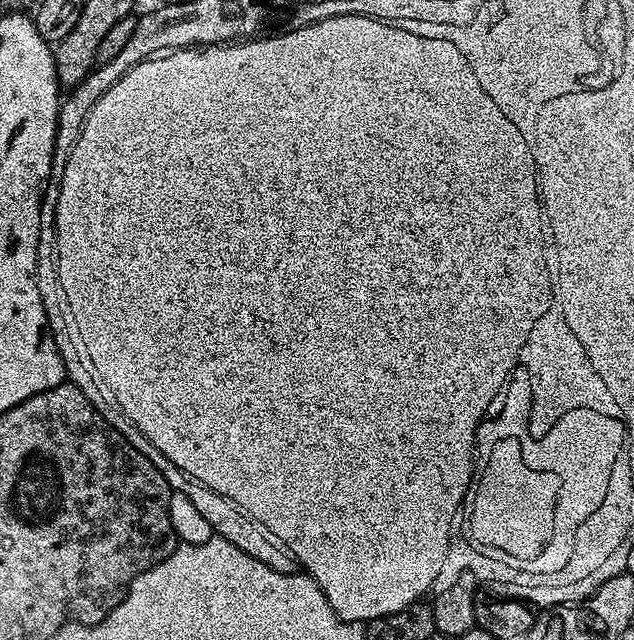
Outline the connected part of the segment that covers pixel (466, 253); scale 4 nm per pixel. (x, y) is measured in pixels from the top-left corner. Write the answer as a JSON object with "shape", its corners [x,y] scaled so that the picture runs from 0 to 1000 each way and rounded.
{"shape":[[[558,25],[558,27],[554,27],[554,28],[517,28],[517,30],[516,30],[516,31],[509,31],[509,33],[508,33],[508,34],[498,34],[498,36],[497,36],[497,38],[491,38],[491,39],[489,39],[489,41],[479,41],[479,42],[478,42],[478,44],[472,44],[472,45],[470,45],[470,47],[461,47],[461,48],[459,48],[459,50],[453,50],[453,52],[451,52],[451,53],[432,53],[432,55],[429,55],[429,56],[420,56],[420,58],[416,58],[416,59],[402,59],[402,61],[397,61],[397,63],[369,63],[369,64],[366,64],[366,66],[363,66],[363,67],[360,67],[360,69],[338,69],[338,70],[333,70],[333,72],[312,72],[312,73],[309,73],[309,75],[287,75],[287,77],[282,77],[282,78],[274,78],[274,80],[271,80],[271,81],[260,81],[260,83],[256,83],[256,84],[254,84],[254,86],[252,86],[252,88],[243,88],[243,89],[240,89],[240,91],[235,91],[235,92],[233,92],[233,94],[232,94],[232,95],[229,95],[229,97],[221,97],[221,98],[219,98],[219,100],[213,100],[213,102],[211,102],[211,103],[210,103],[210,105],[207,105],[207,108],[205,108],[205,109],[203,109],[203,111],[200,111],[200,114],[197,114],[197,117],[194,117],[194,119],[192,119],[192,120],[191,120],[191,122],[189,122],[189,123],[188,123],[188,125],[181,125],[181,131],[175,131],[175,138],[169,138],[169,144],[162,144],[162,150],[156,150],[156,156],[150,156],[150,169],[144,169],[144,175],[142,175],[142,177],[140,177],[140,180],[139,180],[139,181],[136,181],[136,183],[134,183],[134,192],[132,192],[132,194],[131,194],[131,200],[129,200],[129,202],[128,202],[128,205],[126,205],[126,206],[125,206],[125,219],[118,219],[118,231],[112,231],[112,238],[110,238],[110,239],[109,239],[109,248],[107,248],[107,250],[106,250],[106,256],[104,256],[104,258],[103,258],[103,261],[101,261],[101,263],[99,263],[99,281],[98,281],[98,283],[96,283],[96,284],[95,284],[95,286],[96,286],[96,298],[95,298],[95,300],[93,300],[93,313],[91,313],[91,314],[90,314],[90,323],[88,323],[88,325],[87,325],[87,344],[88,344],[88,345],[90,345],[90,350],[88,350],[88,355],[90,355],[90,423],[91,423],[91,425],[93,425],[93,444],[99,444],[99,458],[103,458],[103,461],[106,461],[106,470],[109,470],[109,473],[110,473],[110,475],[112,475],[112,488],[114,488],[114,489],[115,489],[115,492],[117,492],[117,494],[118,494],[118,506],[120,506],[120,509],[123,509],[123,513],[125,513],[125,519],[126,519],[126,522],[129,522],[129,523],[131,523],[131,538],[132,538],[132,539],[134,539],[134,548],[136,548],[136,550],[137,550],[137,556],[144,556],[144,569],[150,569],[150,581],[156,581],[156,588],[158,588],[158,589],[159,589],[159,592],[161,592],[161,594],[162,594],[162,600],[164,600],[164,602],[166,602],[166,605],[169,605],[169,608],[172,608],[172,611],[175,611],[175,614],[178,614],[178,617],[180,617],[180,619],[181,619],[181,625],[183,625],[183,627],[185,627],[185,630],[186,630],[186,631],[188,631],[188,638],[189,638],[189,639],[191,639],[191,641],[192,641],[192,642],[194,642],[194,645],[196,645],[196,647],[197,647],[197,648],[200,648],[200,652],[203,652],[203,655],[205,655],[205,656],[207,656],[207,663],[213,663],[213,669],[219,669],[219,675],[226,675],[226,681],[232,681],[232,688],[238,688],[238,694],[244,694],[244,700],[251,700],[251,706],[257,706],[257,713],[263,713],[263,719],[270,719],[270,725],[276,725],[276,731],[282,731],[282,733],[284,733],[284,734],[287,734],[287,736],[289,736],[289,738],[295,738],[295,739],[297,739],[297,741],[298,741],[298,742],[301,742],[301,745],[303,745],[303,747],[306,747],[306,748],[308,748],[308,750],[309,750],[309,752],[311,752],[311,753],[319,753],[319,755],[320,755],[320,758],[322,758],[322,759],[325,759],[325,761],[326,761],[326,763],[333,763],[333,764],[334,764],[334,766],[338,766],[338,767],[339,767],[339,769],[345,769],[345,775],[352,775],[352,777],[355,777],[355,778],[356,778],[356,781],[360,781],[360,783],[361,783],[361,784],[364,784],[364,786],[368,786],[368,788],[369,788],[369,789],[371,789],[371,791],[372,791],[372,792],[374,792],[374,794],[375,794],[375,795],[379,795],[379,797],[380,797],[380,798],[385,798],[385,800],[386,800],[386,803],[390,803],[390,805],[393,805],[393,806],[394,806],[394,808],[396,808],[396,809],[397,809],[397,811],[399,811],[399,814],[401,814],[401,816],[404,816],[404,817],[405,817],[405,819],[407,819],[407,822],[410,822],[410,823],[412,823],[412,827],[413,827],[413,828],[416,828],[416,830],[418,830],[418,831],[420,831],[420,833],[421,833],[421,834],[423,834],[423,836],[424,836],[424,838],[426,838],[426,839],[427,839],[427,841],[429,841],[429,842],[432,842],[432,844],[435,844],[435,845],[437,845],[437,847],[438,847],[438,848],[442,848],[442,852],[443,852],[443,853],[446,853],[446,855],[448,855],[448,856],[450,856],[450,859],[453,859],[453,861],[454,861],[454,863],[456,863],[456,866],[459,866],[459,867],[461,867],[461,869],[462,869],[462,872],[464,872],[464,873],[465,873],[465,875],[467,875],[467,878],[468,878],[468,881],[470,881],[470,886],[473,886],[473,889],[475,889],[475,891],[476,891],[476,892],[479,892],[479,895],[483,895],[483,897],[486,897],[486,898],[487,898],[487,900],[489,900],[489,902],[492,902],[492,903],[494,903],[494,905],[495,905],[495,906],[497,906],[497,911],[500,911],[500,914],[502,914],[502,916],[503,916],[503,919],[506,919],[506,920],[508,920],[508,923],[509,923],[509,927],[513,927],[513,928],[514,928],[514,934],[516,934],[516,938],[519,938],[519,939],[521,939],[521,944],[522,944],[522,950],[525,950],[525,952],[527,952],[527,953],[528,953],[528,956],[530,956],[530,958],[532,958],[532,959],[533,959],[533,963],[536,963],[536,964],[538,964],[538,966],[539,966],[539,969],[541,969],[541,970],[547,970],[547,972],[565,972],[565,973],[571,973],[571,975],[574,975],[574,973],[577,973],[577,972],[582,972],[582,970],[584,970],[584,969],[587,969],[587,966],[596,966],[596,964],[598,964],[598,963],[610,963],[610,961],[612,961],[612,959],[615,959],[615,958],[617,958],[617,956],[629,956],[629,955],[631,955],[631,953],[634,953],[634,952],[636,952],[636,950],[642,950],[642,948],[644,948],[644,947],[645,947],[645,945],[648,945],[648,942],[651,942],[651,941],[661,941],[661,939],[666,939],[666,936],[669,936],[669,934],[670,934],[670,933],[672,933],[672,930],[670,930],[670,927],[674,927],[674,925],[675,925],[675,922],[677,922],[677,920],[680,920],[680,922],[678,922],[678,923],[681,923],[681,922],[683,922],[683,920],[685,920],[685,916],[683,916],[683,908],[686,908],[686,906],[688,906],[688,903],[689,903],[689,902],[692,902],[692,900],[694,900],[694,897],[696,897],[696,889],[699,889],[699,888],[700,888],[700,884],[702,884],[702,877],[705,877],[705,875],[707,875],[707,872],[708,872],[708,845],[711,845],[711,842],[713,842],[713,841],[715,841],[715,839],[716,839],[716,834],[713,834],[713,833],[711,833],[711,830],[710,830],[710,823],[711,823],[711,822],[713,822],[713,820],[715,820],[715,791],[721,791],[721,789],[722,789],[722,788],[724,788],[724,781],[727,781],[727,766],[733,766],[733,758],[737,758],[737,756],[743,756],[743,698],[744,698],[744,697],[746,697],[746,666],[752,666],[752,653],[754,653],[754,652],[756,652],[756,650],[757,650],[757,647],[759,647],[759,641],[765,641],[765,628],[771,628],[771,622],[778,622],[778,609],[781,609],[781,608],[782,608],[782,602],[785,602],[785,600],[787,600],[787,598],[789,598],[789,595],[790,595],[790,591],[792,591],[792,588],[793,588],[793,586],[795,586],[795,577],[798,577],[798,575],[800,575],[800,573],[801,573],[801,570],[804,570],[804,569],[806,569],[806,561],[808,561],[808,559],[811,559],[811,558],[812,558],[812,555],[814,555],[814,550],[815,550],[815,539],[819,539],[819,538],[820,538],[820,534],[826,534],[826,531],[828,531],[828,522],[830,522],[830,520],[831,520],[831,522],[834,522],[834,513],[836,513],[836,509],[838,509],[838,508],[839,508],[839,502],[842,502],[842,500],[845,500],[845,497],[847,497],[847,494],[849,494],[849,491],[853,491],[853,484],[855,484],[855,483],[856,483],[856,473],[858,473],[858,472],[866,472],[866,450],[864,450],[864,447],[861,447],[861,444],[860,444],[860,439],[858,439],[858,438],[856,438],[856,419],[855,419],[855,416],[853,416],[853,372],[852,372],[852,369],[849,369],[849,366],[847,366],[847,302],[850,302],[850,298],[849,298],[849,294],[847,294],[847,258],[845,258],[845,256],[842,256],[842,253],[841,253],[841,238],[839,238],[839,233],[838,233],[838,222],[836,222],[836,217],[834,217],[834,216],[833,216],[833,214],[830,214],[830,211],[828,211],[828,216],[826,216],[826,213],[825,213],[825,211],[822,211],[822,203],[820,203],[820,200],[819,200],[819,198],[815,198],[815,197],[814,197],[814,194],[812,194],[812,192],[809,192],[809,191],[808,191],[808,188],[806,188],[806,186],[803,186],[803,184],[801,184],[801,183],[803,183],[803,181],[804,181],[804,180],[803,180],[803,178],[801,178],[801,177],[798,177],[798,173],[795,173],[795,172],[789,172],[789,169],[787,169],[787,167],[785,167],[785,166],[784,166],[784,164],[782,164],[782,163],[781,163],[781,156],[774,156],[774,150],[768,150],[768,144],[762,144],[762,138],[760,138],[760,136],[759,136],[759,133],[757,133],[757,131],[756,131],[756,125],[749,125],[749,113],[748,113],[748,111],[746,111],[746,108],[744,108],[744,106],[743,106],[743,105],[740,105],[740,97],[738,97],[738,94],[735,94],[735,91],[733,91],[733,86],[732,86],[732,83],[730,83],[730,81],[729,81],[729,78],[726,78],[726,75],[722,75],[722,72],[719,72],[719,70],[718,70],[718,69],[711,69],[711,67],[710,67],[710,66],[707,66],[707,64],[705,64],[705,63],[699,63],[699,61],[697,61],[697,59],[686,59],[686,58],[681,58],[681,56],[678,56],[678,55],[677,55],[677,53],[675,53],[675,52],[670,52],[670,50],[659,50],[659,48],[658,48],[658,47],[656,47],[656,45],[651,45],[651,44],[640,44],[640,42],[639,42],[639,41],[637,41],[637,39],[632,39],[632,38],[615,38],[615,36],[612,36],[612,34],[609,34],[609,33],[606,33],[606,31],[603,31],[603,30],[599,30],[599,28],[565,28],[565,27],[562,27],[562,25]]]}

